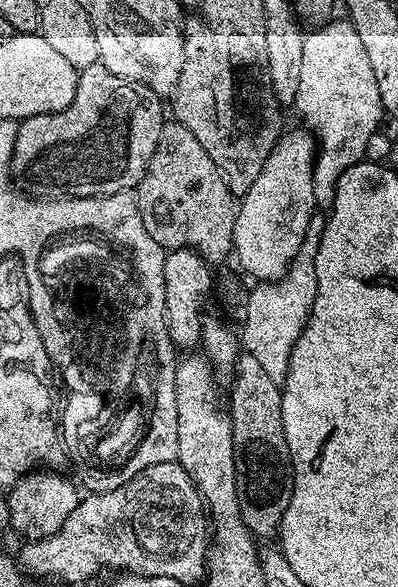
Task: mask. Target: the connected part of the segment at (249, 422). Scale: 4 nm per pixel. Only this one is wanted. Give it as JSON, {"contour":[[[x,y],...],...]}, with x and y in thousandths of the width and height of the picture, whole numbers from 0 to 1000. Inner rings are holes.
{"contour":[[[616,600],[598,608],[585,647],[578,681],[573,675],[573,707],[585,726],[593,842],[603,876],[641,915],[696,915],[714,869],[724,869],[739,833],[729,768],[714,746],[706,659],[666,635],[643,610]]]}

